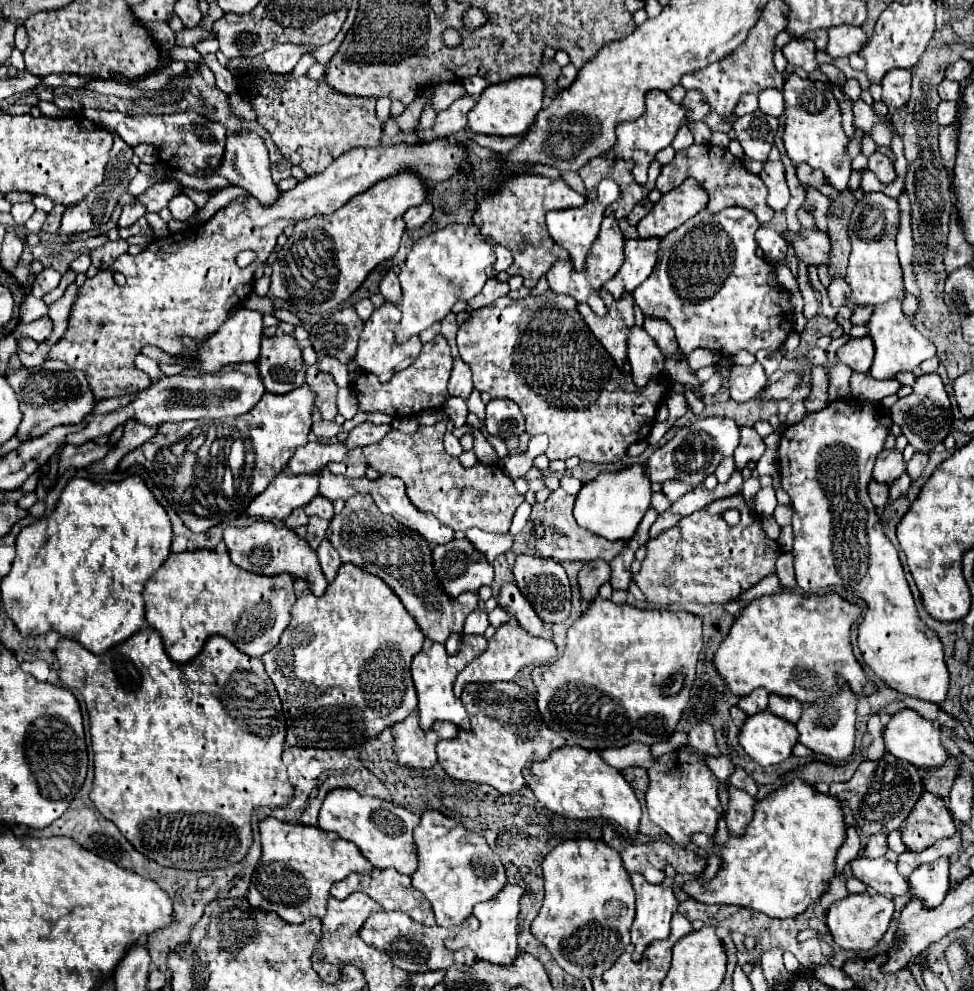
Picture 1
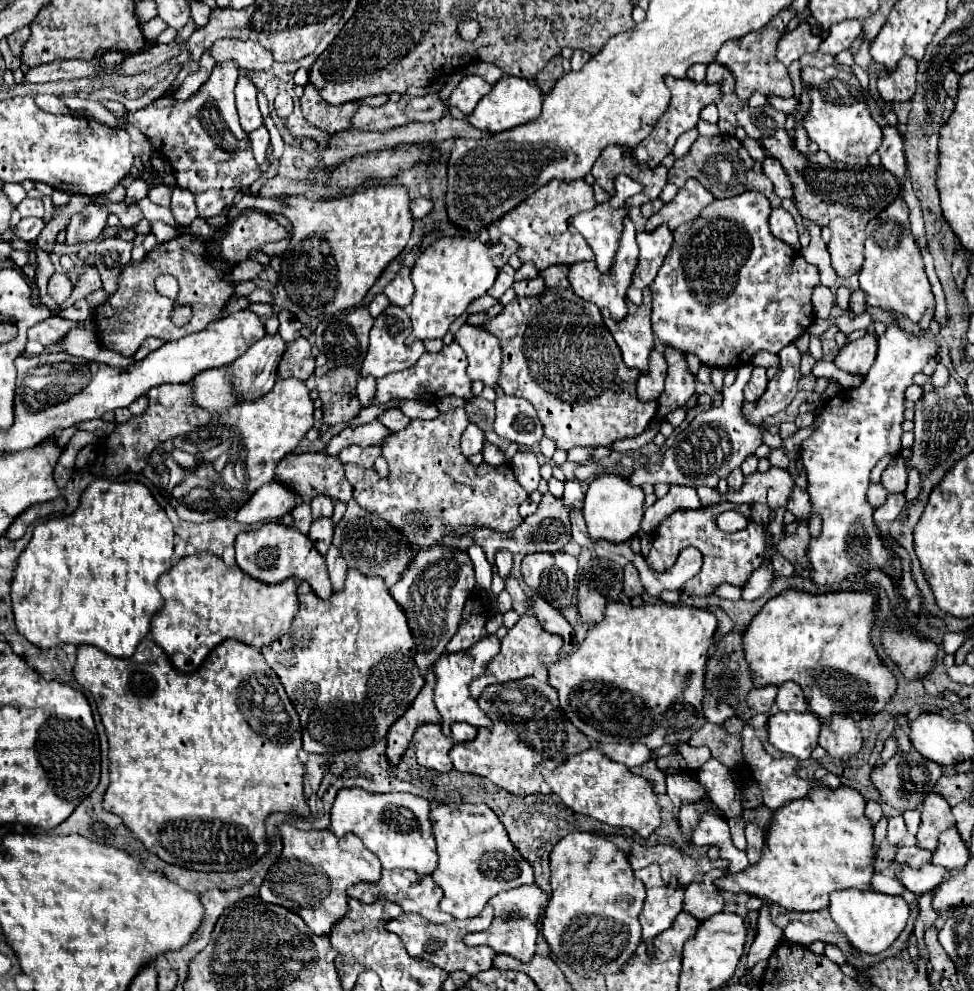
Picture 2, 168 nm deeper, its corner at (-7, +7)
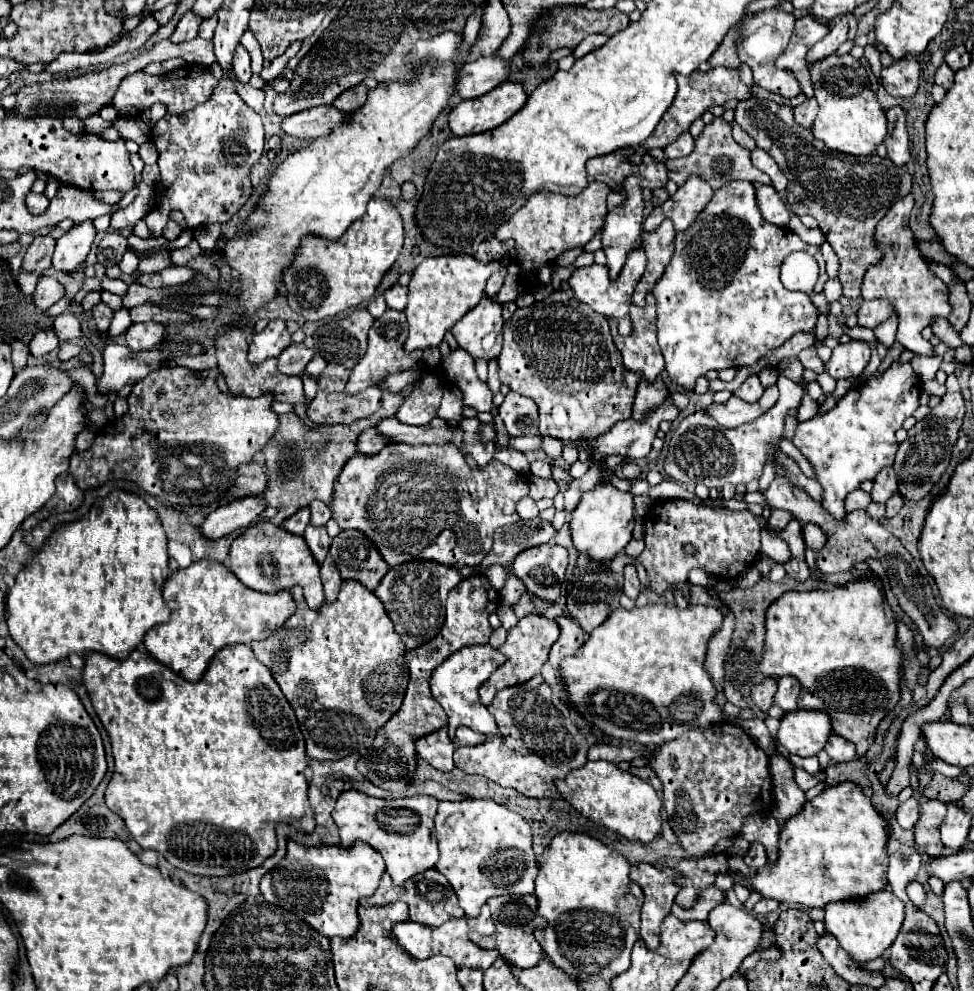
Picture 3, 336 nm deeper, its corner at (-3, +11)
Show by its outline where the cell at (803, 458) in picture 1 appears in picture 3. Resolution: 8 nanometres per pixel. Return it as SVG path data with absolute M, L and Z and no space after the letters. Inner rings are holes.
M893 362L881 376L849 390L833 410L817 414L807 422L799 422L793 444L813 464L817 480L823 486L823 508L831 516L837 520L845 518L845 496L857 490L865 480L873 480L881 468L893 466L899 448L895 430L917 410L919 394L921 382L911 364Z

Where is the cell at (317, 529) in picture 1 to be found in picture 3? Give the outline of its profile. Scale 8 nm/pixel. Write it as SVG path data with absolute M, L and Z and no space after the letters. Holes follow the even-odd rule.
M309 526L303 534L313 558L321 564L325 560L325 556L329 554L329 546L331 546L331 538L327 534L325 528L315 528L315 526Z

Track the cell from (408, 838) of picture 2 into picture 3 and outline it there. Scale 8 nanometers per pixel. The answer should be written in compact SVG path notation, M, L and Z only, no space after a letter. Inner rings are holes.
M359 790L343 792L333 810L333 820L339 826L341 844L353 846L357 840L373 846L387 862L387 872L397 886L403 886L411 876L435 868L439 850L433 834L433 818L437 814L439 800L433 796L411 796L399 800L381 800L365 796Z

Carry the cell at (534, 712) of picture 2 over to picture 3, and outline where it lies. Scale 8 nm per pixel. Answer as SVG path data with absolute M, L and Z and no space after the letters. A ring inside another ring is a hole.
M535 676L521 686L501 690L493 700L493 706L489 706L489 712L495 716L501 736L487 736L487 742L481 746L461 746L453 756L455 766L465 774L485 776L487 780L505 788L515 788L525 796L561 798L553 780L565 778L571 770L585 766L589 750L589 744L575 726L565 702L541 676Z

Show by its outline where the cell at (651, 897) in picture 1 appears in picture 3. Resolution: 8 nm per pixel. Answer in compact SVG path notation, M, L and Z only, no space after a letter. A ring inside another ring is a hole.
M635 864L631 868L631 878L645 894L645 904L641 910L641 938L649 950L657 950L661 934L659 926L671 912L679 888L671 872L655 868L653 864Z

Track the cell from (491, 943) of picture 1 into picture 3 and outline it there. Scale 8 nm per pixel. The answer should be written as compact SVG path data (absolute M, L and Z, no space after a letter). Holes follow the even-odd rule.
M533 894L527 896L495 896L489 902L491 914L493 914L493 922L497 926L497 934L495 934L495 946L499 950L499 954L515 968L531 968L535 966L545 954L541 950L541 946L537 944L533 930L535 930L535 918L537 918L537 898Z

